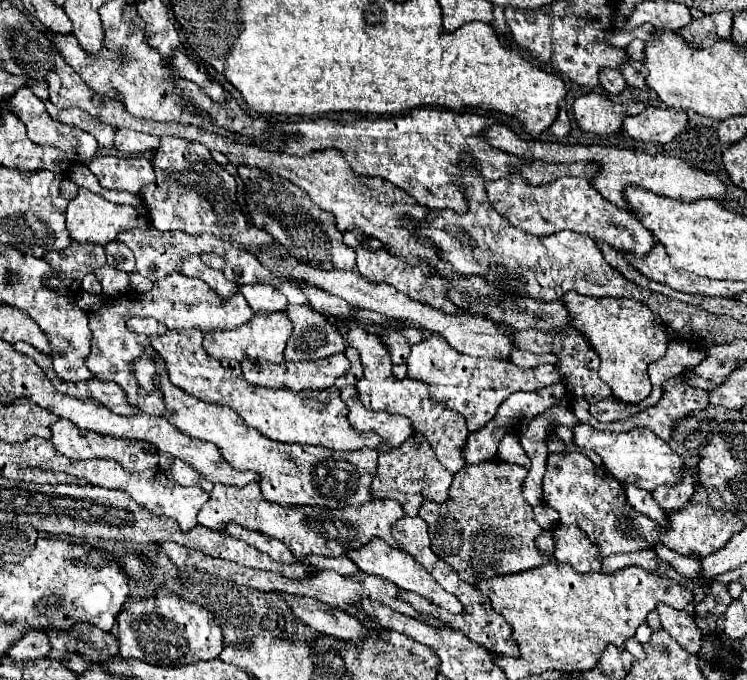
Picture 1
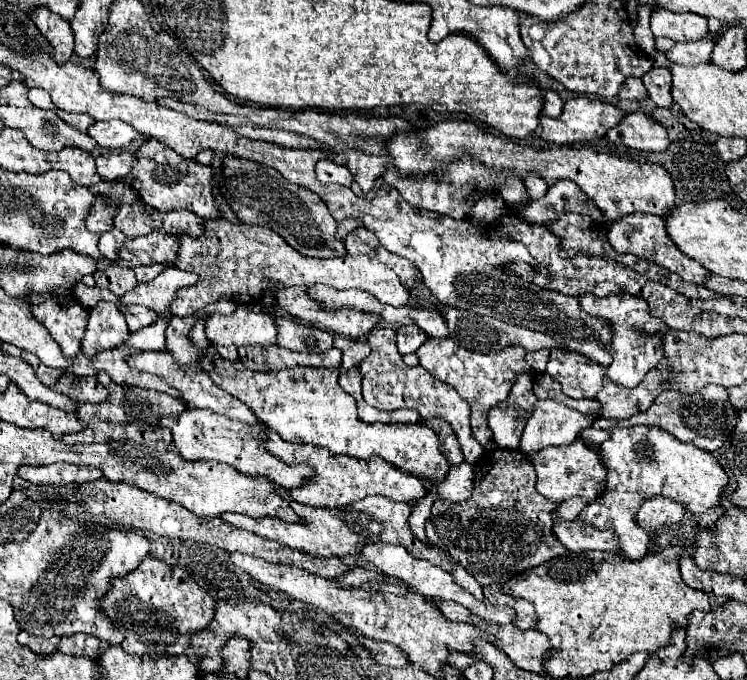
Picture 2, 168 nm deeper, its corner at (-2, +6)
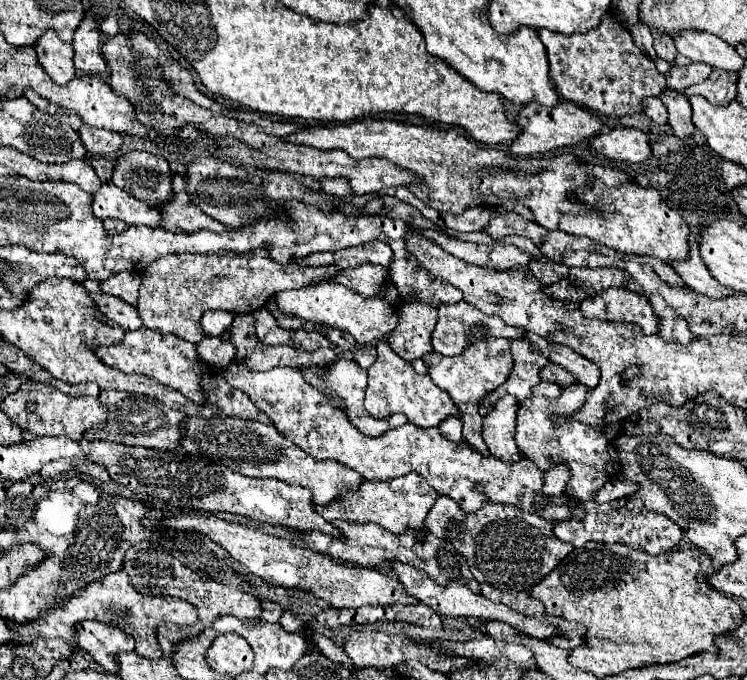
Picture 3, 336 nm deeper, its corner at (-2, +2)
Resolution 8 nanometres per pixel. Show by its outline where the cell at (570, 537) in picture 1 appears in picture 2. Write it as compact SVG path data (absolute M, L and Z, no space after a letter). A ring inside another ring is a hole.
M613 427L611 439L601 443L601 455L607 467L607 489L593 505L589 505L589 509L579 515L579 519L597 525L599 529L613 527L619 535L621 549L633 561L641 559L649 545L649 537L635 523L637 509L649 497L663 495L681 503L695 515L699 527L707 531L713 531L717 519L725 513L721 497L729 477L721 463L709 451L703 451L691 443L681 443L659 427Z

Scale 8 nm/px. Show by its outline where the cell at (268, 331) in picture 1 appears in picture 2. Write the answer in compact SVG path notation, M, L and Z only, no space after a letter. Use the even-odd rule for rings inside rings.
M239 305L231 315L211 315L207 319L205 333L215 345L271 347L277 343L277 325L273 323L273 317L275 313L253 313L251 309L243 309L243 305Z

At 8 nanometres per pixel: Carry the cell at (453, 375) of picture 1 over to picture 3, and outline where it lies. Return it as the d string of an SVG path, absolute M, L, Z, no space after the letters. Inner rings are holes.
M485 339L485 341L477 341L471 343L469 347L465 347L463 353L453 355L453 357L445 357L441 353L427 353L423 357L425 365L427 365L427 373L429 377L435 381L435 385L439 385L441 389L445 389L453 401L457 403L459 411L461 411L461 423L463 423L463 437L469 445L473 445L483 457L491 457L489 447L483 441L481 435L481 415L479 415L479 403L481 399L491 393L493 389L497 389L501 383L505 383L513 371L513 355L511 355L511 341L505 339Z

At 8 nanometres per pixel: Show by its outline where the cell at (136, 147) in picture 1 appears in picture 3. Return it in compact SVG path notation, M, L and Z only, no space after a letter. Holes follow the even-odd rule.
M83 125L79 129L79 137L91 155L103 155L103 157L119 151L119 147L123 143L121 133L97 129L97 127L89 127L89 125Z

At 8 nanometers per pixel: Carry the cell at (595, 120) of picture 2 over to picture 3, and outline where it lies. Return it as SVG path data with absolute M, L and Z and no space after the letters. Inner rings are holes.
M533 101L519 111L517 123L523 127L523 131L515 139L515 143L511 145L511 153L515 153L515 155L549 153L549 151L555 151L557 147L577 145L585 139L599 135L601 127L603 127L603 123L599 121L599 117L595 113L591 113L589 109L583 109L583 107L579 107L577 103L571 103L571 101L561 101L551 111L545 109L543 105L539 105L537 101Z

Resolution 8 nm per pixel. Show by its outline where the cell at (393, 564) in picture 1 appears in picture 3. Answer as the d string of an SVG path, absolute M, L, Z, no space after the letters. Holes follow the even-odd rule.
M391 561L389 567L393 571L393 577L399 583L403 583L403 587L405 587L405 591L409 595L413 595L417 601L429 605L439 615L447 615L447 617L477 617L477 619L485 619L485 621L487 619L503 621L503 623L509 623L519 633L523 633L527 637L539 637L539 639L545 639L545 637L551 637L551 635L557 633L553 625L549 625L545 621L537 621L533 617L527 617L527 615L523 615L519 611L513 611L511 607L507 607L503 603L491 603L483 595L471 593L469 589L465 589L465 585L461 585L457 581L449 581L447 585L439 585L437 581L427 577L427 573L421 573L421 569L415 569L413 565L407 565L407 563L401 563L401 561Z

